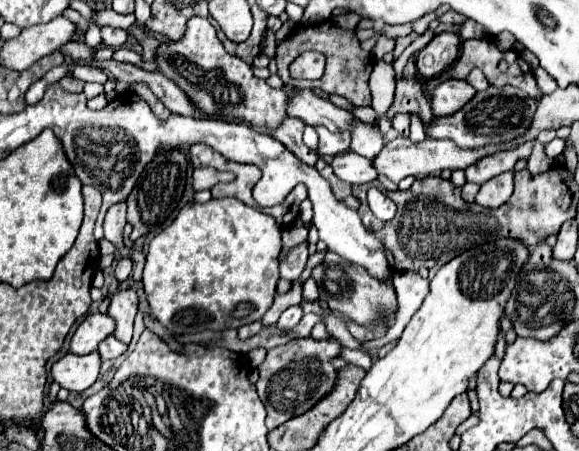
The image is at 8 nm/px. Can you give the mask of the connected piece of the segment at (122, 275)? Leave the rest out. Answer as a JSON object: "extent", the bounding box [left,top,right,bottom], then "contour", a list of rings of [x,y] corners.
{"extent":[114,257,132,283],"contour":[[[128,257],[120,259],[118,265],[116,265],[116,271],[114,271],[114,277],[122,283],[122,281],[126,281],[130,277],[130,273],[132,273],[132,261]]]}

